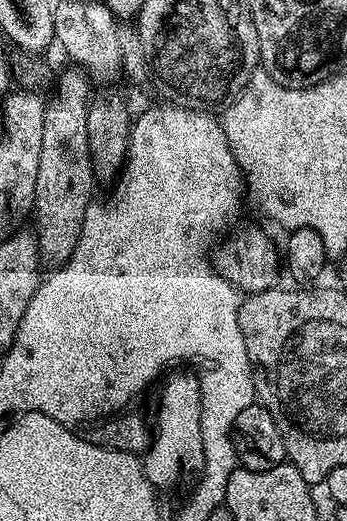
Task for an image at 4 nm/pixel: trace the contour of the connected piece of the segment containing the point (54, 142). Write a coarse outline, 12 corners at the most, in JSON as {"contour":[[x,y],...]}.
{"contour":[[73,65],[46,104],[32,208],[38,258],[61,265],[95,198]]}

